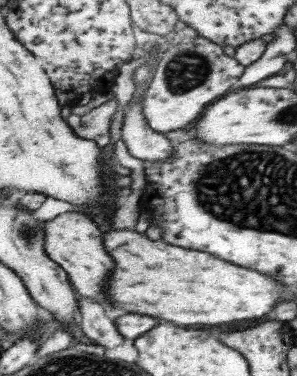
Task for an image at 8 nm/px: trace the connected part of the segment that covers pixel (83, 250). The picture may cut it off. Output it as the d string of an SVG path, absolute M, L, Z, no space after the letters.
M67 212L46 222L46 253L69 275L79 295L88 295L98 301L106 301L104 285L114 271L114 261L104 249L104 235L98 225L86 214Z

